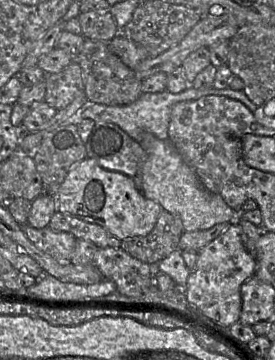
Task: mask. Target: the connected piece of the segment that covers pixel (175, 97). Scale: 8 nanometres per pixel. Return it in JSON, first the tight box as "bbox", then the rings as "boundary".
{"bbox":[74,85,257,143],"boundary":[[[190,85],[180,93],[170,93],[167,90],[156,93],[142,93],[141,96],[134,102],[122,106],[108,106],[96,103],[87,103],[79,112],[79,115],[74,119],[74,124],[77,126],[78,122],[82,119],[91,119],[95,123],[113,123],[119,126],[126,132],[132,139],[141,143],[143,133],[152,133],[158,139],[168,140],[168,128],[170,116],[173,106],[182,101],[197,100],[205,96],[226,96],[228,98],[240,101],[251,112],[254,113],[257,106],[246,96],[243,90],[214,89],[214,87],[206,89],[195,89]]]}

